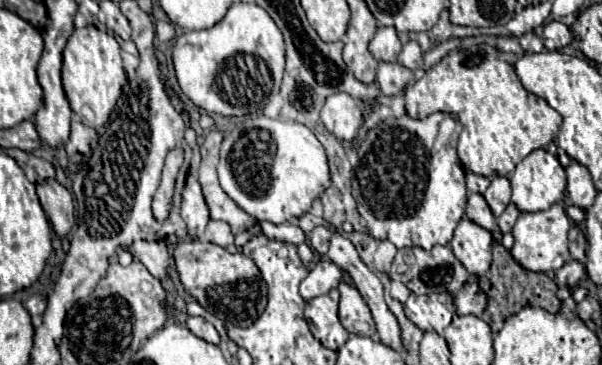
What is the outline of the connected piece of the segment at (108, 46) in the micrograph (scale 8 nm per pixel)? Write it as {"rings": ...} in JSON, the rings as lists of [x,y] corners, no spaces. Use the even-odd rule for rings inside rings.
{"rings":[[[95,25],[75,29],[63,51],[63,87],[71,109],[81,117],[81,123],[93,129],[103,127],[109,121],[125,83],[127,75],[121,63],[121,47],[115,37],[99,31]]]}

